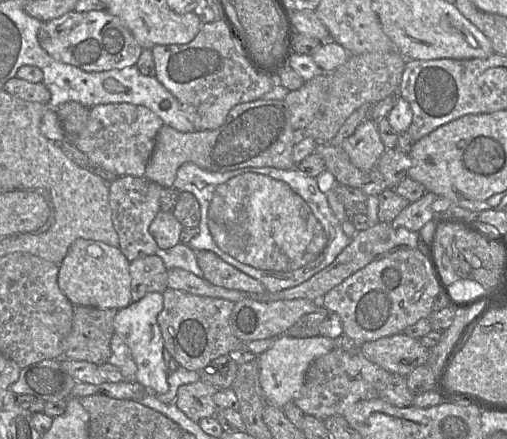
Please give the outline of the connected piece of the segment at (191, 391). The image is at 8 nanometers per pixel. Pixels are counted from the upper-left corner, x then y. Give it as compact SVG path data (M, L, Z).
M199 380L179 386L174 404L189 419L198 422L206 417L213 417L218 409L213 396L217 392L213 385Z

